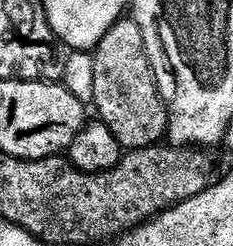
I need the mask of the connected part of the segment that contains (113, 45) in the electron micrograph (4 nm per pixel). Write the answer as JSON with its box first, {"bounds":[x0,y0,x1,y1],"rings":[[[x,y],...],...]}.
{"bounds":[93,18,167,150],"rings":[[[122,18],[113,24],[96,48],[94,62],[93,103],[98,103],[97,114],[126,150],[148,148],[167,135],[166,107],[158,97],[150,63],[142,49],[140,26],[133,18]]]}

